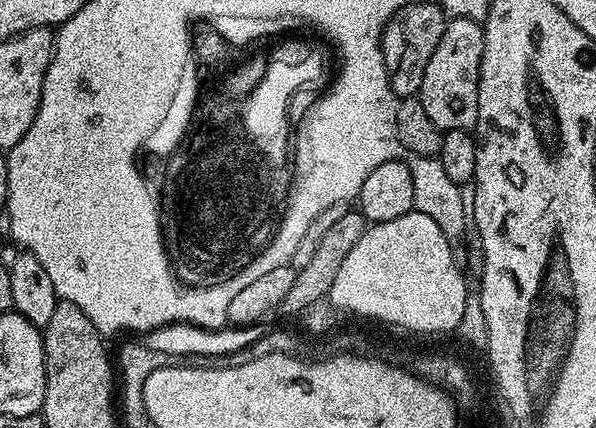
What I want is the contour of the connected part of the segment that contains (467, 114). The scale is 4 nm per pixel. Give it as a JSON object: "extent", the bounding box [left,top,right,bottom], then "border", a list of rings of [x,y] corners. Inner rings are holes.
{"extent":[416,17,484,131],"border":[[[450,17],[444,27],[444,35],[440,35],[440,43],[436,51],[432,51],[432,59],[428,59],[428,67],[424,67],[424,79],[416,94],[420,103],[424,103],[424,111],[428,119],[436,123],[443,131],[447,129],[473,130],[478,124],[478,84],[480,83],[480,59],[484,55],[484,31],[482,25],[467,17]]]}

